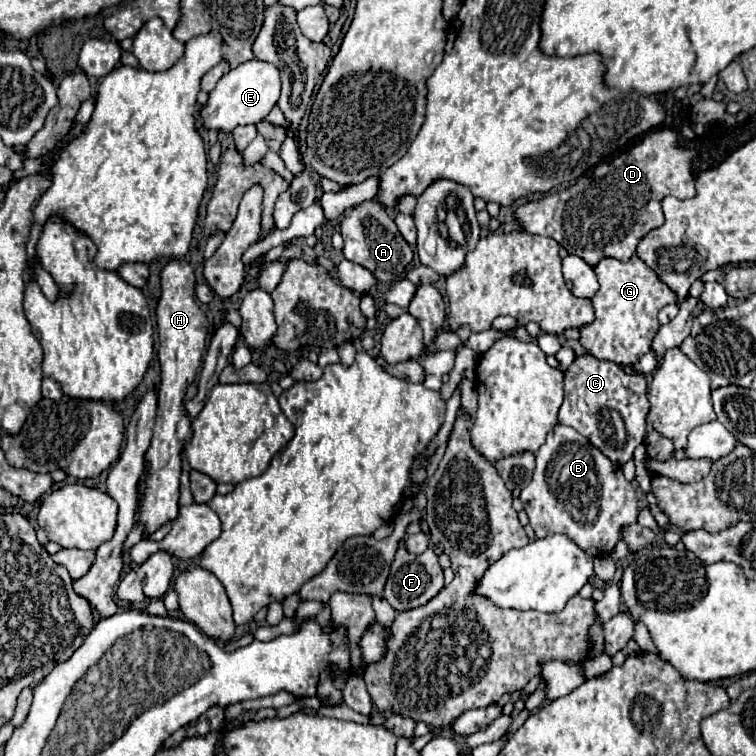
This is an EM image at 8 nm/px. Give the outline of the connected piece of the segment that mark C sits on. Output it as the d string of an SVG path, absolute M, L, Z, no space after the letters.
M577 356L565 372L565 400L559 410L559 424L581 432L613 464L621 466L633 458L635 446L647 434L647 414L647 386L641 374L629 372L613 362L597 360L595 356Z

